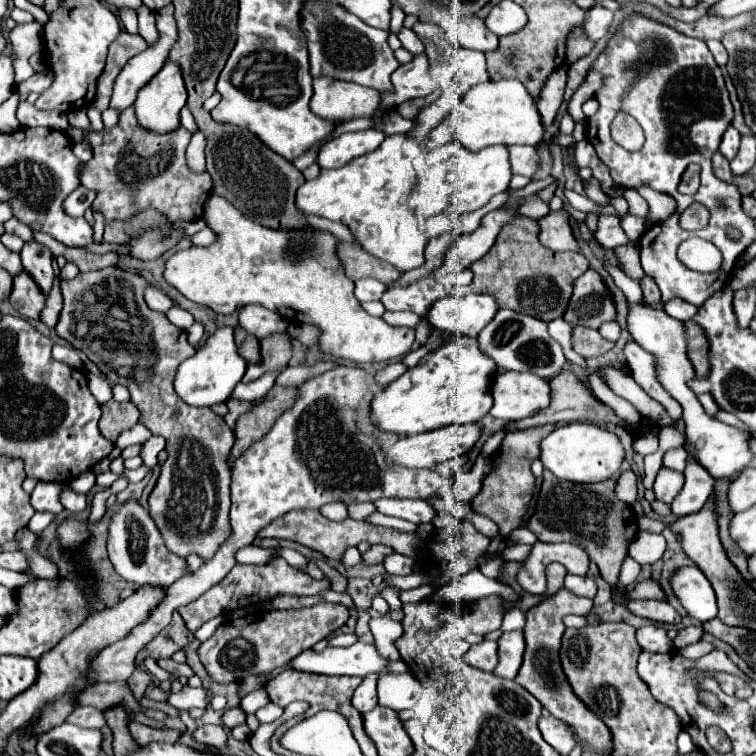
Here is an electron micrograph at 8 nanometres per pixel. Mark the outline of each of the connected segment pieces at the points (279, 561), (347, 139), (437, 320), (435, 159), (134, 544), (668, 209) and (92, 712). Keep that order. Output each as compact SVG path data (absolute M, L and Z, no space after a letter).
M274 557L266 565L240 565L240 563L234 565L232 571L216 587L206 591L200 599L192 601L190 605L178 607L178 613L182 615L186 627L190 631L196 631L196 629L200 629L200 625L204 621L208 621L212 617L226 615L226 613L230 613L232 609L238 609L238 607L261 603L274 597L274 595L280 595L280 593L302 597L302 595L320 595L326 589L330 589L330 579L328 577L324 577L322 581L316 581L316 579L308 577L306 573L300 573L294 567L290 567L282 557Z
M378 129L342 133L340 137L328 141L320 149L318 165L320 167L344 167L352 159L376 151L376 147L380 147L380 143L384 139L386 139L386 135Z
M448 295L436 301L426 317L434 329L452 335L476 337L488 325L488 321L492 321L492 315L496 315L498 309L500 307L492 295Z
M452 139L424 155L424 165L418 165L418 183L408 197L408 207L412 207L418 217L430 217L436 213L470 213L484 207L494 195L506 191L510 179L512 171L508 163L508 147L486 147L484 151L472 153L462 143Z
M126 499L112 513L110 527L108 527L108 555L110 555L110 561L114 563L116 573L122 575L128 583L134 583L138 587L158 585L166 589L176 579L188 573L184 569L186 565L184 559L178 559L172 553L168 553L160 533L156 531L156 525L152 523L152 517L136 499Z
M636 187L636 191L648 201L648 207L650 207L650 217L654 221L664 221L668 219L674 211L676 211L676 201L674 197L666 195L666 193L658 193L650 187Z
M76 707L76 711L72 711L72 715L68 717L68 723L88 729L102 729L106 725L106 719L104 713L96 707Z

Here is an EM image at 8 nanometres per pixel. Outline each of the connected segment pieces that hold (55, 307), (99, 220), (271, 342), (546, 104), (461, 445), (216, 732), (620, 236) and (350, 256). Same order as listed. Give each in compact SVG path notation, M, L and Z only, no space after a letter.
M54 283L52 291L46 295L46 307L40 313L40 321L46 323L48 327L54 327L58 323L58 315L62 309L62 295L60 295L60 285Z
M92 211L92 213L94 213L94 223L92 223L94 243L100 243L103 241L104 217L100 215L100 211Z
M288 333L272 335L268 339L260 341L260 363L248 365L242 381L250 383L264 373L282 371L282 369L286 369L288 359L290 359L290 337L288 337Z
M566 65L564 67L558 67L552 73L552 79L548 79L548 83L544 83L544 87L540 91L538 111L542 115L544 127L548 127L554 121L554 117L556 117L558 107L562 105L564 87L566 87Z
M468 423L468 425L448 425L448 427L440 427L440 429L432 429L426 433L418 433L418 435L410 435L410 437L402 437L388 453L388 457L404 467L424 467L430 469L432 465L452 459L452 457L460 457L464 453L468 453L474 443L480 439L482 435L482 427L480 423Z
M202 725L198 727L192 737L198 743L216 747L216 749L226 749L228 747L228 731L222 725Z
M602 215L598 219L596 239L604 247L608 247L608 249L614 249L614 247L620 247L620 245L630 243L630 239L626 237L626 233L620 227L620 217L618 215Z
M340 243L338 245L338 255L344 263L346 275L352 281L358 281L362 277L374 277L374 279L382 281L384 285L392 285L402 275L390 263L384 263L382 259L376 259L374 255L368 255L368 251L364 251L362 247L352 245L352 243Z

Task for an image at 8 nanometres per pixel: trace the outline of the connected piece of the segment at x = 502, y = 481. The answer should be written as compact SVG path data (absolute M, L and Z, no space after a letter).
M540 425L540 427L532 427L532 429L508 431L502 441L500 453L496 455L498 467L482 481L482 489L474 499L476 511L498 523L500 535L506 539L508 547L514 545L514 541L510 541L508 537L514 529L520 527L520 523L528 511L528 505L532 501L532 495L534 495L536 479L530 471L530 463L540 455L540 441L546 435L550 435L552 431L554 431L554 425Z

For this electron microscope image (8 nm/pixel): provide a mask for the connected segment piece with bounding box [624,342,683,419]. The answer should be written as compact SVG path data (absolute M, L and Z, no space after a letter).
M629 342L624 347L626 361L632 369L634 381L652 397L656 399L670 414L672 419L680 419L683 414L681 405L673 399L656 379L656 359L648 355L636 342Z

